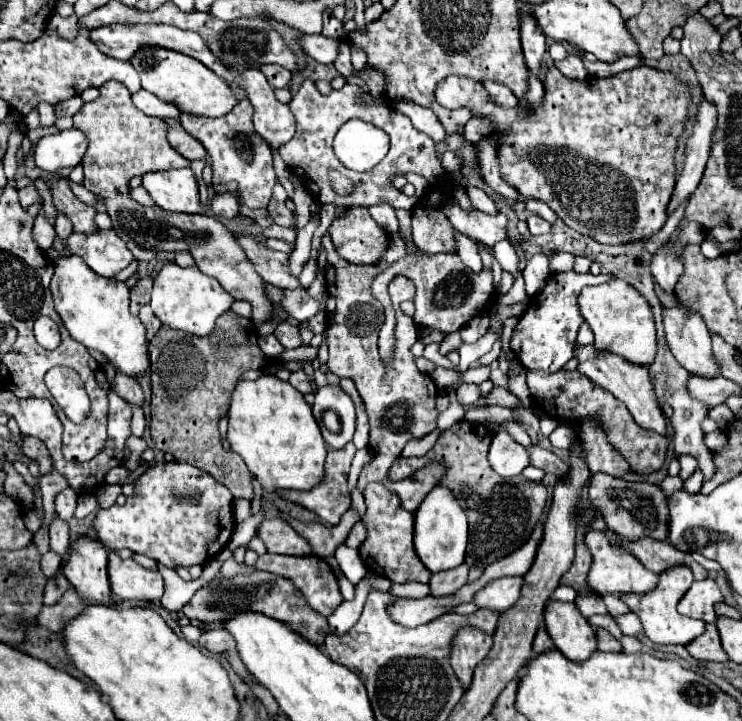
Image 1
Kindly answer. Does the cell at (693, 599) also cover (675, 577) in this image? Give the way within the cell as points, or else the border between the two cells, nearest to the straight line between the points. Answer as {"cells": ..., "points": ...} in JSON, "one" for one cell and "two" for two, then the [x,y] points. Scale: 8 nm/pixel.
{"cells":"two","points":[[695,581],[692,582],[686,594],[680,598],[677,609],[684,616],[703,620],[706,623]]}

